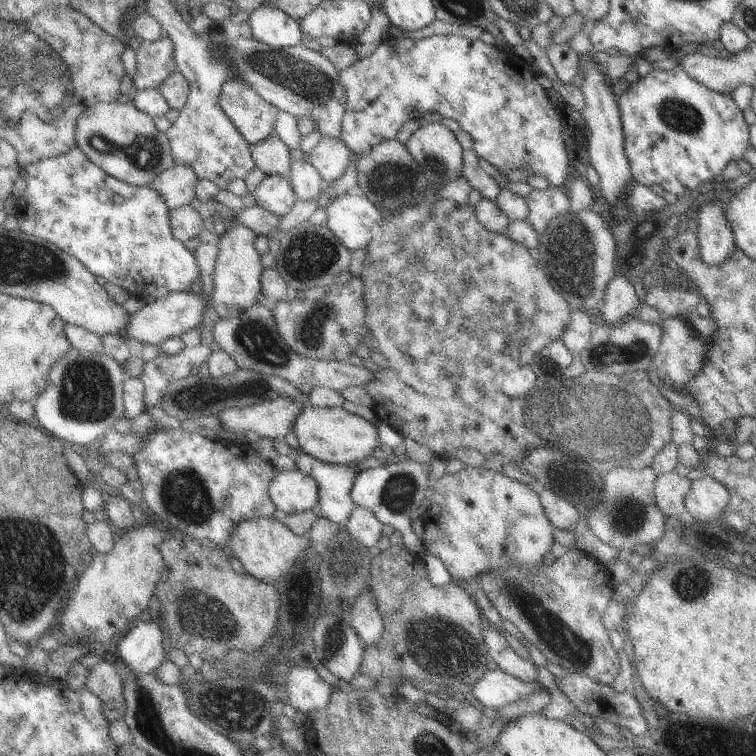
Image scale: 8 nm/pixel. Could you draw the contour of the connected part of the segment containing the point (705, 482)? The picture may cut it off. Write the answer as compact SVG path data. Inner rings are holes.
M709 475L693 482L690 493L685 499L685 511L688 517L700 522L710 522L720 518L730 503L728 490Z

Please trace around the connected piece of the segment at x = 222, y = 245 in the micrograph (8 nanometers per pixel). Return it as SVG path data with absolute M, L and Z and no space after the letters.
M230 221L228 230L220 236L218 254L214 268L214 291L212 307L218 314L218 320L230 320L240 317L246 310L255 306L261 292L261 277L265 268L260 262L261 255L254 247L257 235L244 224Z

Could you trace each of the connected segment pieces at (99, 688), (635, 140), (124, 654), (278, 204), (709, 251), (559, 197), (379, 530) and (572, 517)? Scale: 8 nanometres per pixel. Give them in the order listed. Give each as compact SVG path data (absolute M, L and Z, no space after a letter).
M103 661L90 668L86 686L102 702L102 714L108 722L122 721L126 715L123 679L112 662Z
M680 65L668 71L645 68L638 82L618 97L618 106L624 132L624 153L633 179L646 187L658 184L675 196L695 193L699 184L720 179L728 164L744 158L744 152L751 147L749 125L732 96L696 82Z
M151 619L137 626L117 643L118 656L136 674L156 673L167 660L163 630Z
M265 176L253 194L260 208L280 217L288 215L298 199L290 180L282 176Z
M710 202L696 210L700 262L706 266L718 266L726 262L735 250L734 234L724 218L723 206L723 203Z
M558 187L533 189L525 199L529 209L527 222L534 226L540 237L556 216L564 216L569 211L569 198Z
M357 508L350 514L348 521L344 523L346 530L358 540L364 548L376 547L383 536L384 525L374 514L364 508Z
M540 489L539 498L544 506L546 518L552 522L552 526L566 531L574 531L577 528L582 514L568 500L548 489Z

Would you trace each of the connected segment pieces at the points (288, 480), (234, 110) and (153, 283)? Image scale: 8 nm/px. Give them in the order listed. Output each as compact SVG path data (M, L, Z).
M299 469L277 473L268 486L268 496L279 516L317 509L319 505L316 480Z
M230 78L224 82L220 104L226 117L249 146L264 142L274 133L278 108L242 80Z
M72 148L68 150L66 154L61 156L44 158L44 160L38 160L25 168L28 178L26 178L26 188L22 192L22 196L16 200L16 218L18 218L18 224L20 225L19 231L25 234L30 234L44 241L49 241L53 245L58 246L66 254L70 254L76 260L80 260L89 272L92 272L94 277L101 276L106 279L106 282L112 282L119 288L124 288L129 295L134 295L140 299L152 296L155 299L162 299L172 292L190 292L191 286L194 283L202 284L202 272L200 272L200 266L198 266L198 260L196 260L195 252L190 252L186 248L185 244L179 242L172 235L172 230L169 222L169 209L166 206L162 197L154 188L150 185L147 186L133 186L126 182L120 181L118 178L106 174L102 168L93 164L85 155L80 148Z

